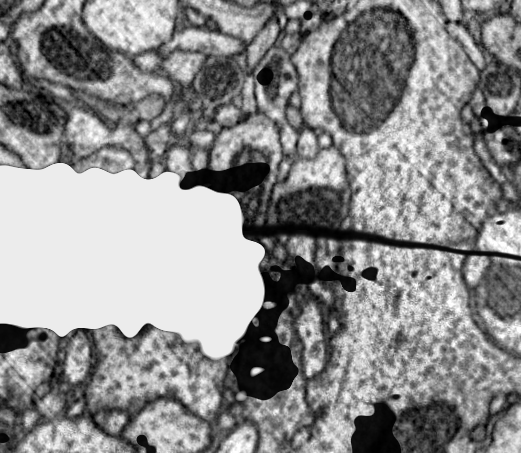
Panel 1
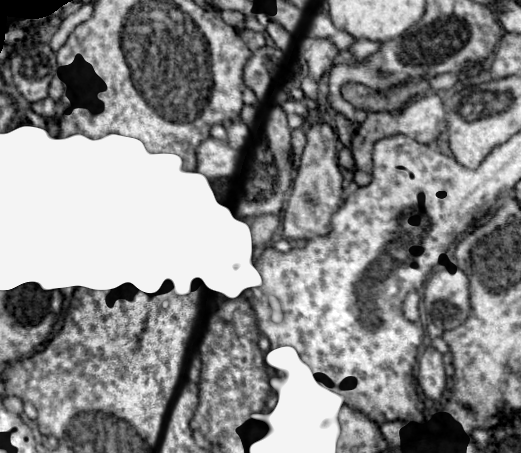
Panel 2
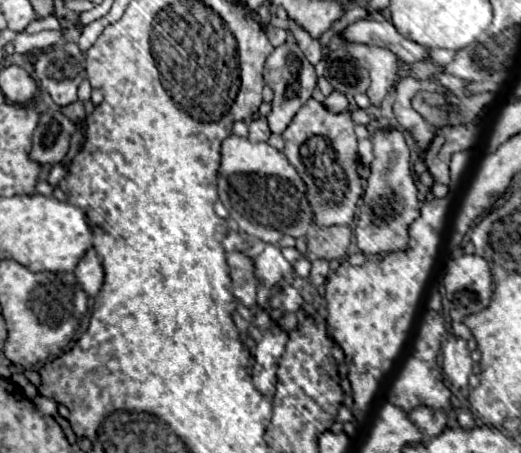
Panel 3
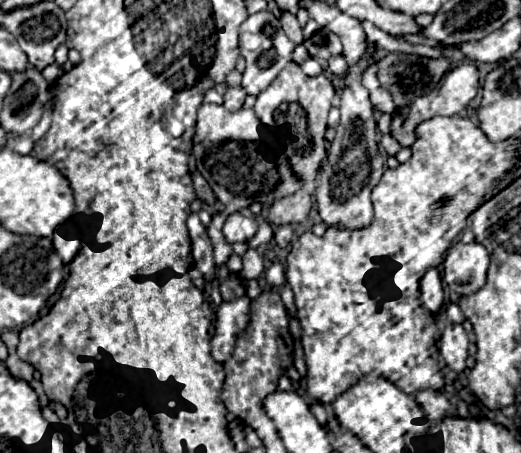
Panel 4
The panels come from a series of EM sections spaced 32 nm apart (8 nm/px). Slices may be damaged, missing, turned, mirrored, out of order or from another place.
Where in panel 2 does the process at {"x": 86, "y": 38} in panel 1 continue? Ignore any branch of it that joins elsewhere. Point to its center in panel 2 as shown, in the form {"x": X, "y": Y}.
{"x": 457, "y": 33}

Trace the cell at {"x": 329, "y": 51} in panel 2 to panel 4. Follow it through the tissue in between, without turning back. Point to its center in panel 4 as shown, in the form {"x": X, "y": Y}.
{"x": 354, "y": 41}

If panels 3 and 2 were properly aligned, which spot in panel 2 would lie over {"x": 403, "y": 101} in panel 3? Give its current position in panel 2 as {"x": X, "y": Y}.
{"x": 335, "y": 91}

